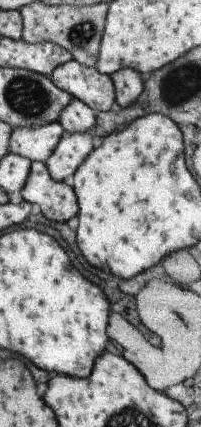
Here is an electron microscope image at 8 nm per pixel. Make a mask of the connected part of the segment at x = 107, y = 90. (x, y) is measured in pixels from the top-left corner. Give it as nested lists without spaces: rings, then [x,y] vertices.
[[[74,58],[53,69],[50,79],[96,113],[108,111],[116,102],[112,78],[101,74],[96,67],[80,65]]]

